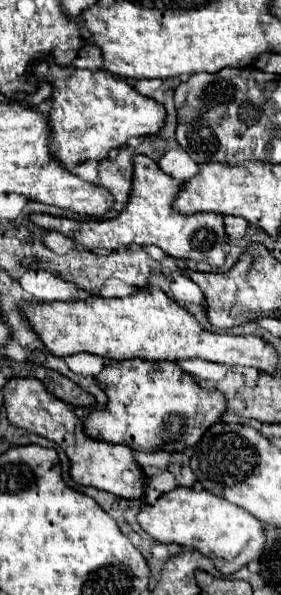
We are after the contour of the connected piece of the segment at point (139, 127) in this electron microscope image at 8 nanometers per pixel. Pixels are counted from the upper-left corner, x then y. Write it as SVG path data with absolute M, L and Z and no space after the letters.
M53 59L35 65L33 73L53 83L53 109L49 121L53 123L53 153L61 157L67 169L73 169L89 159L103 161L111 149L119 149L131 137L155 135L165 127L165 107L141 95L125 79L119 79L103 69L89 71L77 67L61 67Z

